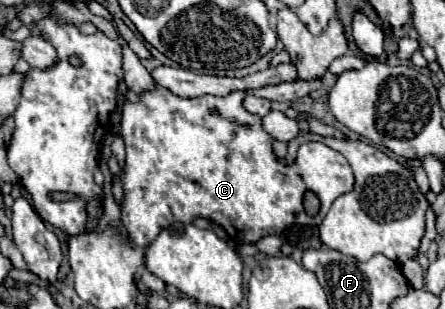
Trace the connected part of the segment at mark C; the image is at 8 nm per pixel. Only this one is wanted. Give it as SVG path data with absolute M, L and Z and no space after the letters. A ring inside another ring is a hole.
M157 85L151 91L141 93L137 103L123 103L121 137L125 141L127 155L119 173L123 185L121 223L137 247L145 249L161 229L175 221L191 223L197 217L205 217L221 225L237 245L257 243L265 235L279 235L289 225L319 225L331 203L353 189L355 177L351 165L341 153L327 145L305 143L299 153L301 161L293 165L279 163L271 149L271 135L263 129L261 119L243 107L243 97L243 91L233 91L225 97L201 95L183 99ZM307 191L313 191L321 201L319 213L313 217L309 217L303 207L303 195Z

